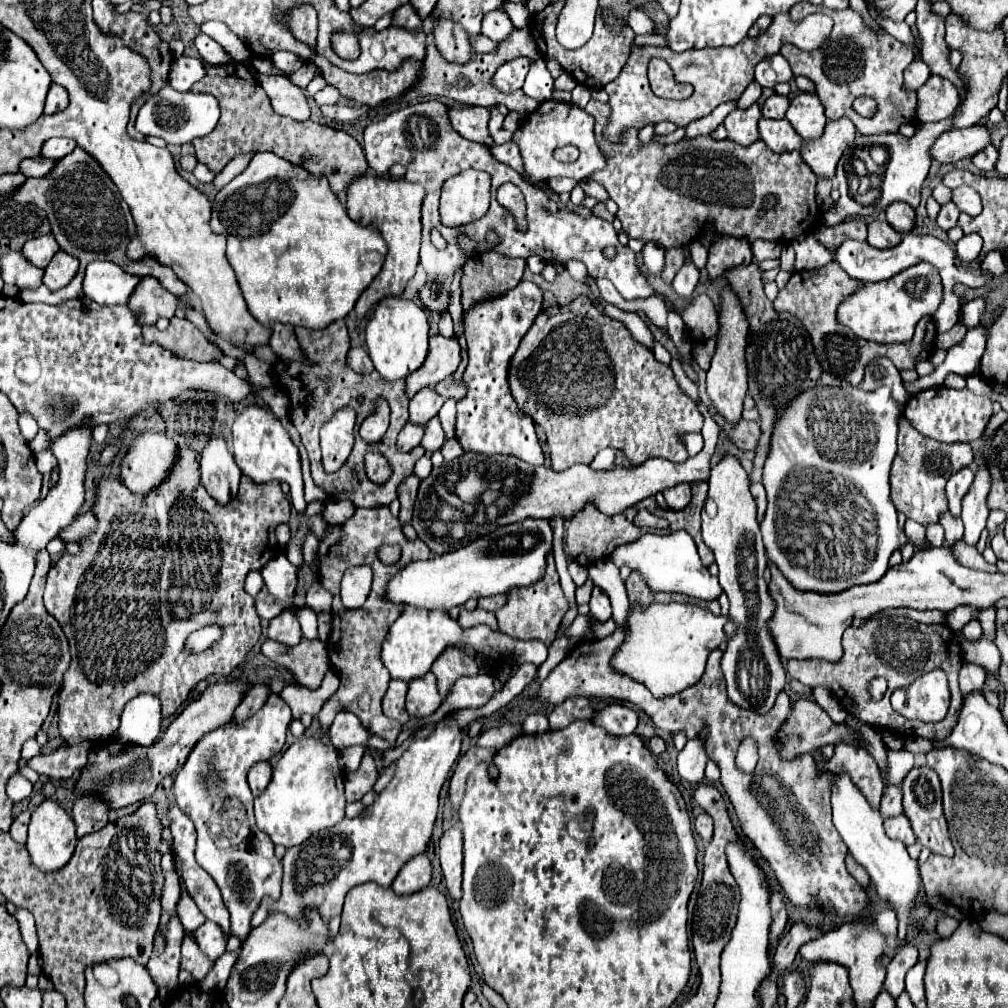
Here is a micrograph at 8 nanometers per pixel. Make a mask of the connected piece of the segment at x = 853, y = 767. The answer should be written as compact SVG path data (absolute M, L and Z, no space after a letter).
M838 743L834 757L826 759L820 749L814 749L812 757L818 763L824 763L826 769L832 773L846 771L850 775L850 779L854 779L854 783L862 789L868 803L874 809L880 807L880 797L882 797L884 785L882 785L882 779L880 779L880 773L878 773L878 767L876 767L876 761L872 755L868 755L866 751L856 749L852 745Z

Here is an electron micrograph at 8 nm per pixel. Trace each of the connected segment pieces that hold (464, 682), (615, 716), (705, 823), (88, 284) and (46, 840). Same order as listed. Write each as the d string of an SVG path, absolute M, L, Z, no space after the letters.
M476 675L476 677L460 677L448 699L440 705L440 709L428 717L428 719L422 719L420 723L416 723L412 729L402 731L397 737L397 744L400 745L409 737L413 736L418 727L422 727L424 723L432 723L432 721L438 721L442 719L446 713L454 711L454 709L464 709L464 707L472 707L472 709L478 709L482 705L486 705L490 701L490 697L494 695L494 677L492 675Z
M610 703L592 715L592 723L598 723L598 727L606 729L610 735L622 737L622 735L634 733L638 725L638 715L634 709L626 705Z
M700 813L696 819L694 819L694 827L698 831L698 835L704 839L704 841L710 841L712 839L712 817L708 813Z
M90 263L84 277L84 295L98 305L126 305L142 277L126 273L114 263Z
M44 799L34 811L32 819L28 825L28 841L26 841L26 851L32 859L32 865L38 867L44 873L54 873L60 867L64 867L76 847L76 831L74 831L74 821L72 817L52 799Z

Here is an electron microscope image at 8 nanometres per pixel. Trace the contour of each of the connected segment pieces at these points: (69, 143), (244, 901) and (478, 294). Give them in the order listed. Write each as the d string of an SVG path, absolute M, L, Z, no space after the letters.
M64 137L48 139L48 141L42 145L42 157L48 157L48 159L60 159L60 157L68 155L74 147L76 147L74 139L64 139Z
M270 695L266 701L266 709L260 709L256 715L242 723L226 723L226 727L218 727L218 731L210 731L210 735L204 735L196 745L194 751L190 751L186 763L182 769L174 775L172 793L178 803L178 807L194 821L198 841L196 841L196 861L200 867L204 867L210 877L220 887L220 893L224 897L224 905L230 911L230 933L238 939L244 939L252 929L252 915L258 909L262 897L274 897L280 899L280 881L282 881L282 861L274 855L274 843L270 843L270 837L262 831L258 831L258 825L254 823L254 809L252 809L252 793L248 787L248 771L258 761L268 761L272 755L280 753L284 747L286 731L292 721L290 707L278 697Z
M480 253L462 267L462 306L465 311L476 301L496 297L516 287L524 273L524 259L512 259L498 253Z

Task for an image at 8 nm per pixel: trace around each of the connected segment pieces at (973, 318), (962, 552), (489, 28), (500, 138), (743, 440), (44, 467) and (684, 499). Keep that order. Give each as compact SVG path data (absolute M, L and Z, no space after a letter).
M975 298L968 301L960 312L960 323L964 323L968 328L973 328L980 322L980 317L985 309L985 300L983 298Z
M960 539L960 541L956 541L950 549L954 551L956 561L962 561L962 563L964 563L966 567L970 567L970 569L988 571L988 573L994 573L994 571L996 571L996 565L988 565L988 563L984 561L984 557L976 551L976 547L966 545L962 539Z
M490 11L484 15L482 21L482 35L490 37L492 41L504 41L506 35L510 35L514 31L514 23L510 21L510 17L502 11Z
M492 107L492 119L490 119L490 123L488 123L488 131L490 131L494 143L508 143L510 137L512 137L510 131L504 131L502 121L504 121L504 115L500 115L500 113Z
M740 421L736 427L730 427L726 431L730 439L742 449L742 451L754 451L756 443L760 439L760 425L756 421Z
M42 451L36 455L36 465L40 473L50 473L56 467L56 457L50 451Z
M680 483L672 489L664 491L664 499L668 503L670 509L684 509L690 503L690 485L688 483Z

